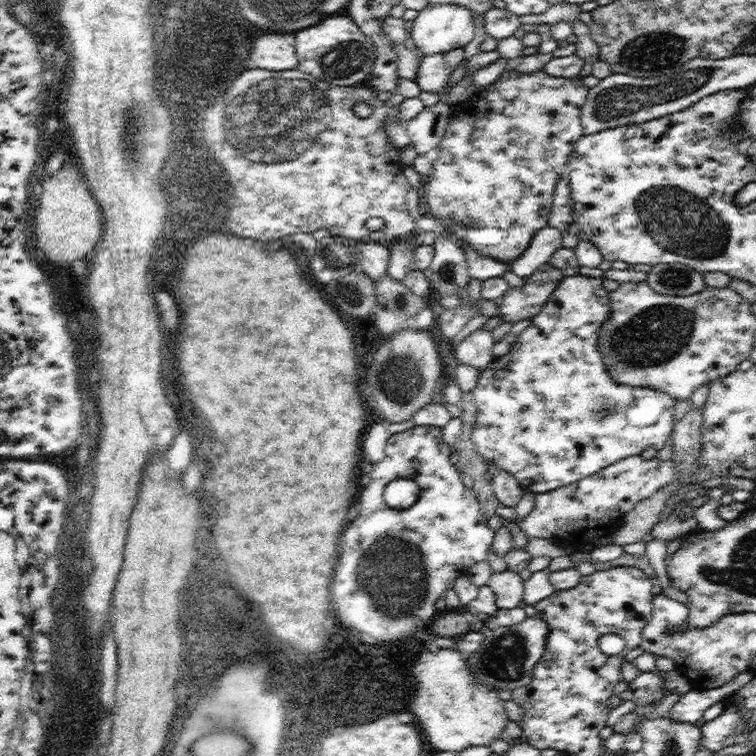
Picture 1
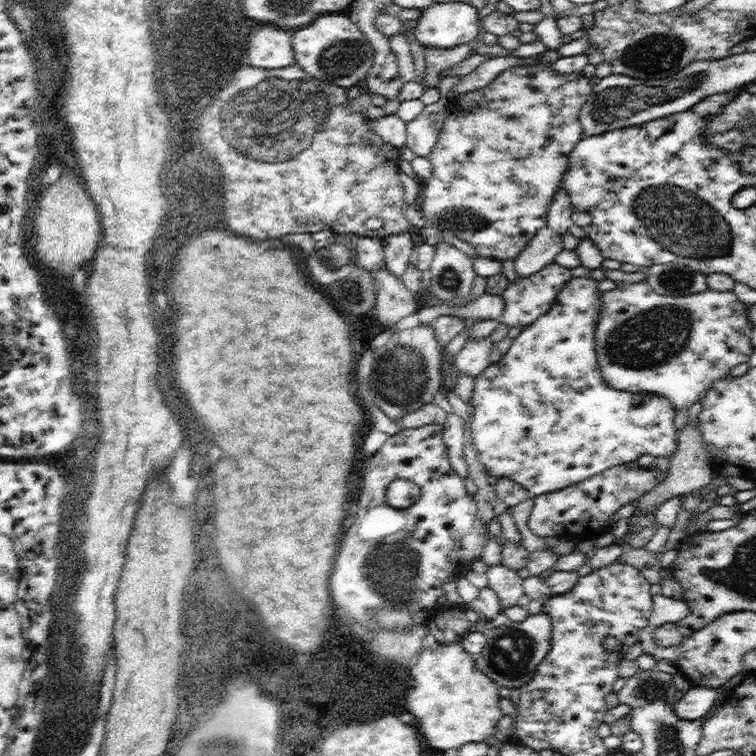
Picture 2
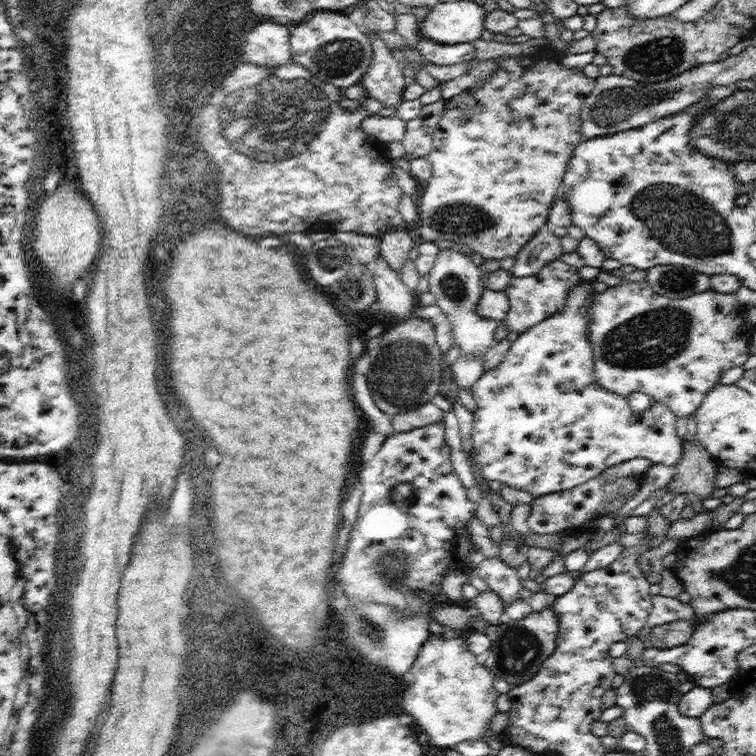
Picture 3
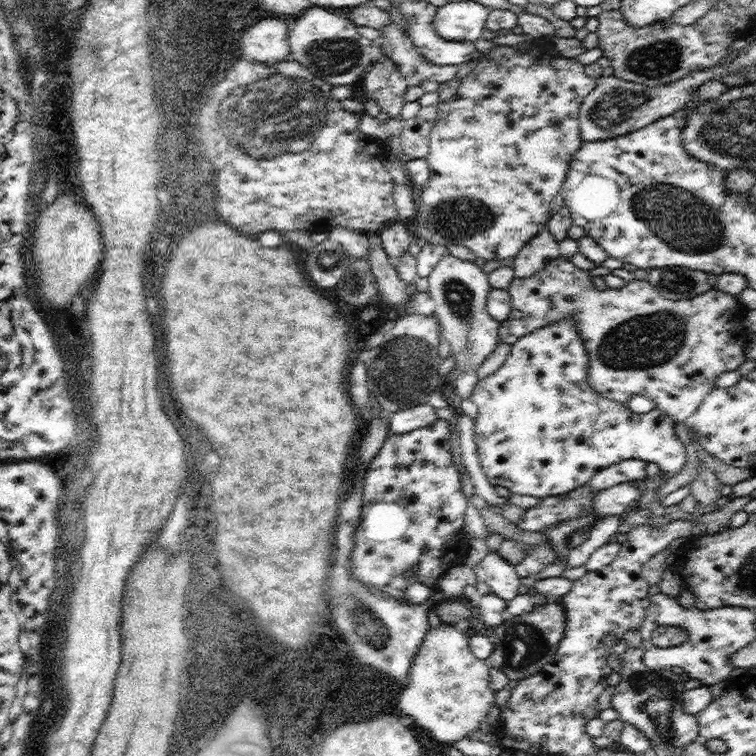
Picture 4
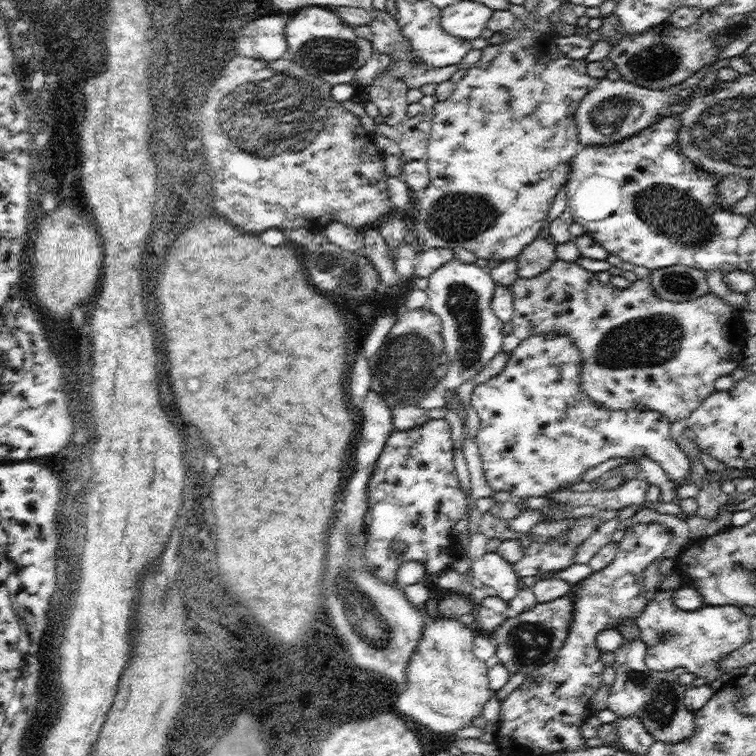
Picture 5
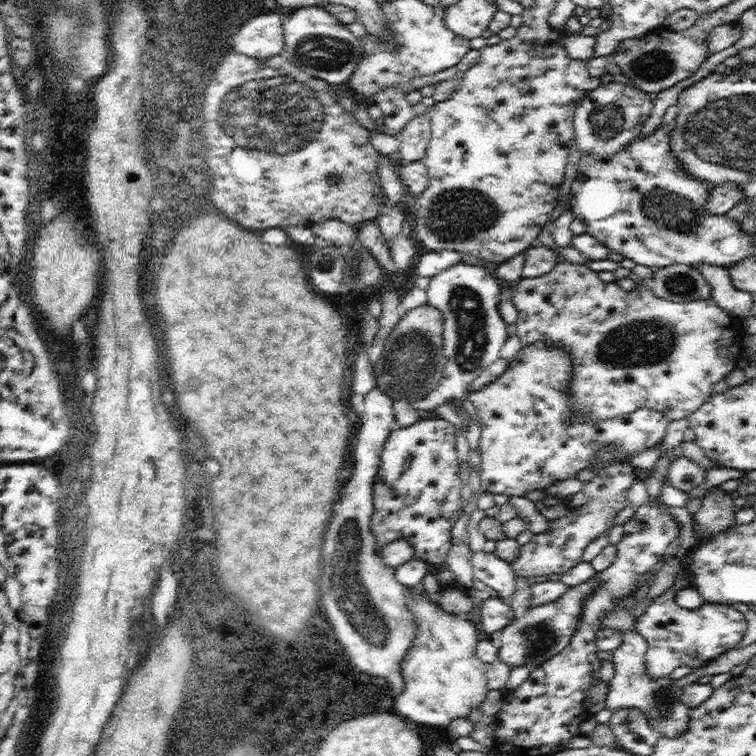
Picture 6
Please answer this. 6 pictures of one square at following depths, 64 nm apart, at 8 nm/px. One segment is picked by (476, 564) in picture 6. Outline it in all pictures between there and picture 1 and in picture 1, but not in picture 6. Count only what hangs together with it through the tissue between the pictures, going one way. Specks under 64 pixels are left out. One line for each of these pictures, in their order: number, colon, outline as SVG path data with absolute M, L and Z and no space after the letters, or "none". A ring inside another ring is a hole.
1: M509 570L499 574L491 572L487 586L495 594L497 610L511 610L523 606L523 580L519 578L519 574L513 574Z
2: M495 564L487 568L485 578L489 582L489 588L497 594L501 610L505 606L517 606L523 602L523 580L517 576L517 572L505 568L503 564Z
3: M499 556L497 558L485 558L477 566L477 576L489 586L489 590L497 592L505 606L515 602L519 596L523 596L521 580L517 578L517 570L509 568Z
4: M487 552L481 562L473 564L473 574L477 582L485 582L493 594L505 602L513 600L523 588L515 574L515 568L505 562L497 552Z
5: M489 552L479 560L471 562L471 576L481 584L495 590L495 594L509 602L519 592L521 584L513 572L513 564L503 560L497 552Z

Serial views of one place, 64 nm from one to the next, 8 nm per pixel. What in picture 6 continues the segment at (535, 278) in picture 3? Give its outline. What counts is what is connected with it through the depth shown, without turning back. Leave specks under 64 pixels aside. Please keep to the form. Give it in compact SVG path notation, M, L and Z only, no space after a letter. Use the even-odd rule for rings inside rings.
M557 262L555 268L543 276L537 278L521 278L517 282L517 288L513 290L513 304L517 308L517 320L515 320L515 336L521 340L521 346L531 346L537 342L547 342L553 344L557 348L561 348L563 352L567 352L571 356L571 364L573 364L573 376L571 376L571 384L569 384L569 406L573 408L573 412L577 416L581 416L583 420L607 420L613 416L629 416L637 410L657 410L661 412L669 422L679 420L679 418L689 418L693 412L697 412L701 408L703 402L707 402L713 394L713 384L717 384L719 380L723 380L731 370L737 368L741 356L743 356L743 338L741 338L741 320L735 318L731 312L723 310L711 296L705 300L689 300L689 302L669 302L665 298L657 298L649 284L637 286L629 292L621 290L615 280L613 282L601 282L597 278L599 272L581 266L581 264L569 264L569 262Z

